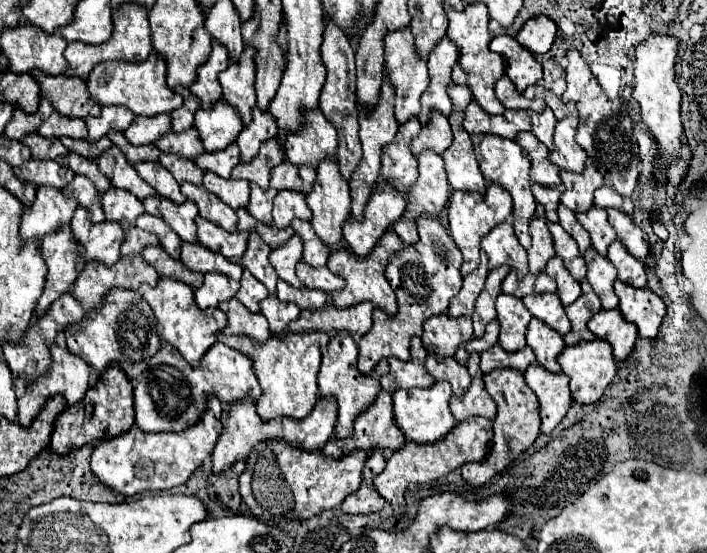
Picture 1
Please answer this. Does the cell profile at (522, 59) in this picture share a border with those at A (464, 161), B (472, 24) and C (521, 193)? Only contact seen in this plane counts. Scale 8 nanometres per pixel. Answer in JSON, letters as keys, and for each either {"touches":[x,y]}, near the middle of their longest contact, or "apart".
{"A":"apart","B":{"touches":[497,53]},"C":"apart"}

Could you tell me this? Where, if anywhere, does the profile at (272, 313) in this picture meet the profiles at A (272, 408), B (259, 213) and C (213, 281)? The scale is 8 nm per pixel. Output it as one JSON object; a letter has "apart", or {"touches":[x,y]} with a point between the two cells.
{"A":{"touches":[280,334]},"B":"apart","C":"apart"}

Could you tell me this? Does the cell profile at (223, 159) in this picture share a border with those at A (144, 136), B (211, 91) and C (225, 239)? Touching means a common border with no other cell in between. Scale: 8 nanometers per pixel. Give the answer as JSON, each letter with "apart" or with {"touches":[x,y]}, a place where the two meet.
{"A":"apart","B":"apart","C":"apart"}

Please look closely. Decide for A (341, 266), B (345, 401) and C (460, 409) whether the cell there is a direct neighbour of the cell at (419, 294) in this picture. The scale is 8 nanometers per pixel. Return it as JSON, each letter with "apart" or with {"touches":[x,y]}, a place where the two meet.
{"A":{"touches":[390,287]},"B":{"touches":[357,362]},"C":"apart"}

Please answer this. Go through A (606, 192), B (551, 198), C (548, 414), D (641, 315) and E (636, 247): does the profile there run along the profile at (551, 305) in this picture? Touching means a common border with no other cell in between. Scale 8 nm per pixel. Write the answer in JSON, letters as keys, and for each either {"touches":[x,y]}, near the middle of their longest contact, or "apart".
{"A":"apart","B":"apart","C":"apart","D":"apart","E":"apart"}

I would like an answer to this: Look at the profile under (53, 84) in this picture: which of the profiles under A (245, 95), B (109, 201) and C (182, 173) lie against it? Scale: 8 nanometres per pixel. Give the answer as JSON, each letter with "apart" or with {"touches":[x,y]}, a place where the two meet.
{"A":"apart","B":"apart","C":"apart"}

